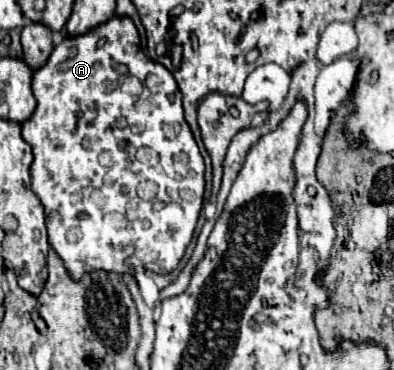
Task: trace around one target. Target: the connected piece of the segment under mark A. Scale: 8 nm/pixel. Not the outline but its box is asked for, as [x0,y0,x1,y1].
[22,16,204,280]

